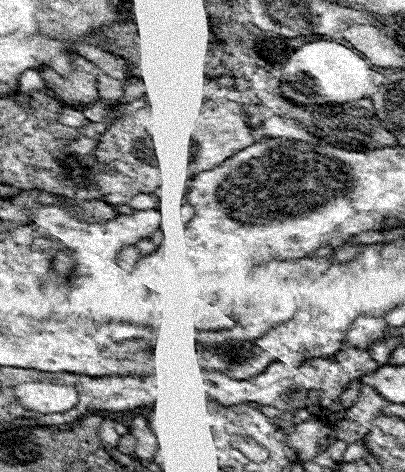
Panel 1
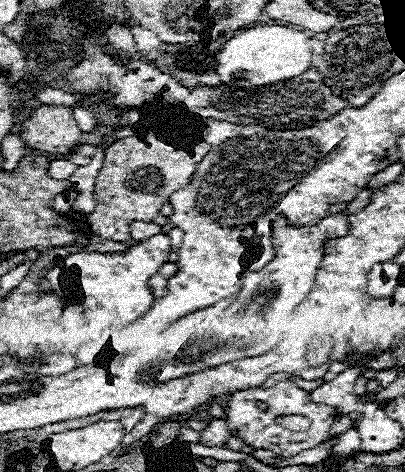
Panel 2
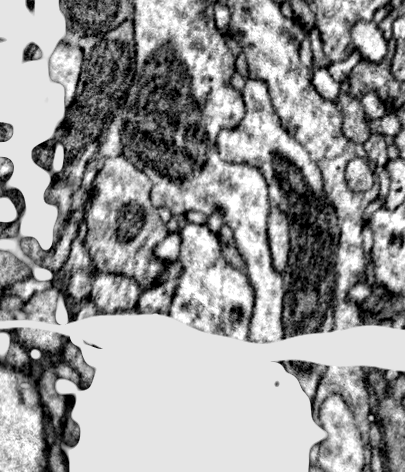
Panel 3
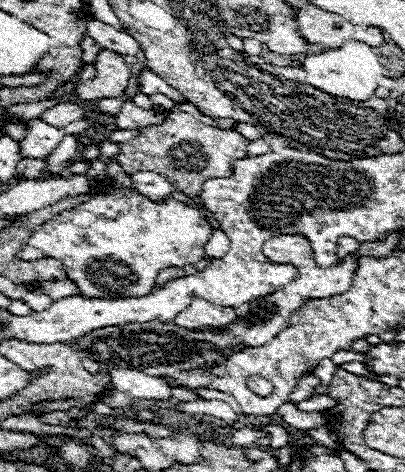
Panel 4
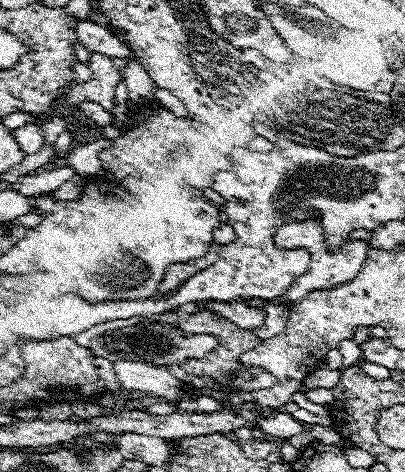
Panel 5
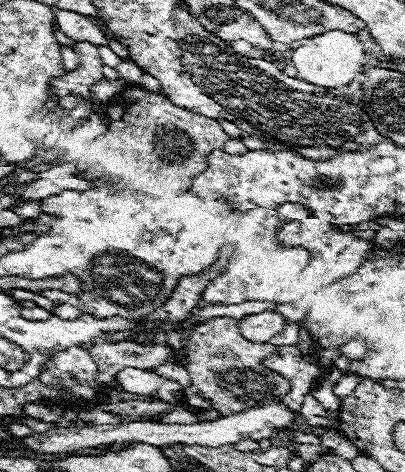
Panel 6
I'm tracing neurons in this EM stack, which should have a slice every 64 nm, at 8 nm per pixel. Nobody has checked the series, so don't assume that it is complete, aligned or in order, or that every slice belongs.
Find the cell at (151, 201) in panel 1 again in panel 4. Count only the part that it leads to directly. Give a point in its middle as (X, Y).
(152, 185)

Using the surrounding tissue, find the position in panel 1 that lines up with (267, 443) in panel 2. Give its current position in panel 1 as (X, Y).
(224, 463)

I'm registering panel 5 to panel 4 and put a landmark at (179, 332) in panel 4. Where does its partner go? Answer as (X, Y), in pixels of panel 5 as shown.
(186, 327)

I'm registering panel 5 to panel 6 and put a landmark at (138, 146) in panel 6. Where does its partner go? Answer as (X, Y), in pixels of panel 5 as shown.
(150, 156)

